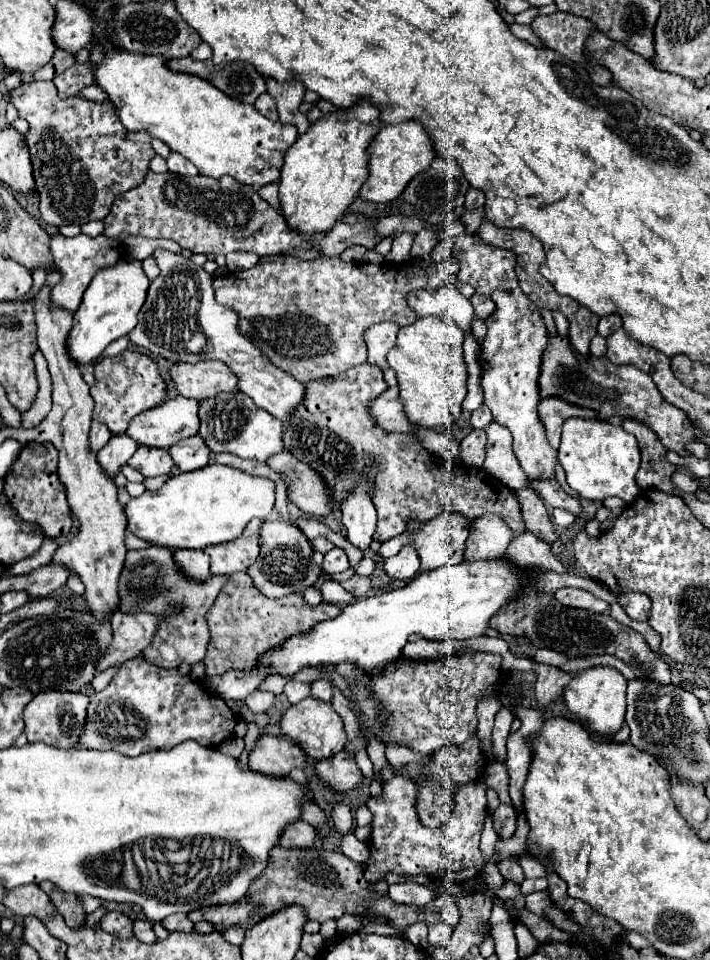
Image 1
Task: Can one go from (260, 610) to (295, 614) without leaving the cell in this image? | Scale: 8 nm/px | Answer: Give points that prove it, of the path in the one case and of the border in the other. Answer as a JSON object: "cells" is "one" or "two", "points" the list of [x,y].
{"cells":"one","points":[[273,610]]}

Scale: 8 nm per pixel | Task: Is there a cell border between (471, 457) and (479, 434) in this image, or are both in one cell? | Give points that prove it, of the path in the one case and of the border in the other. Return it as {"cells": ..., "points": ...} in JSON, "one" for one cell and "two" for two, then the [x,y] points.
{"cells":"one","points":[[482,442]]}

